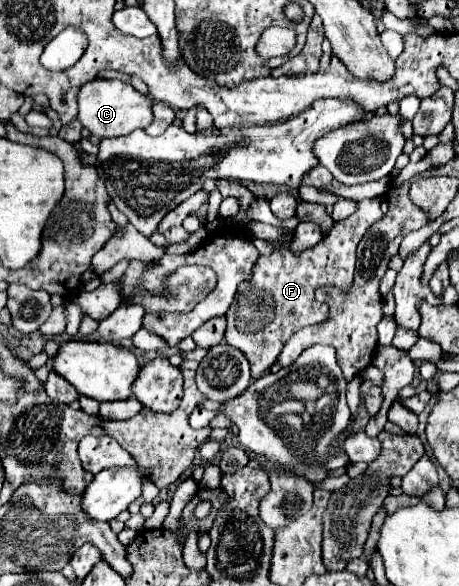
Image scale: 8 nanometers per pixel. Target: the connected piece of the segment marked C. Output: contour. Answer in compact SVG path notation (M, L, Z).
M94 79L82 85L78 93L78 119L94 137L120 137L152 125L154 101L120 79Z

